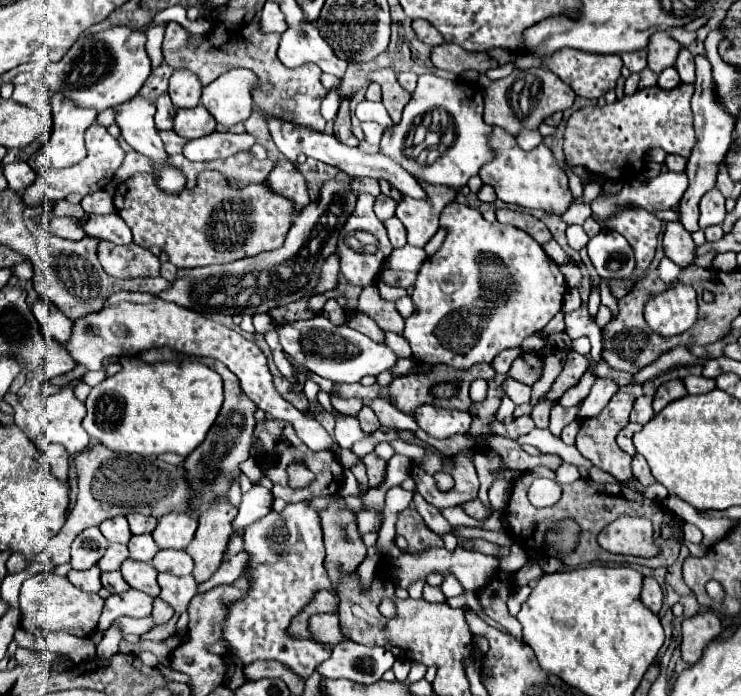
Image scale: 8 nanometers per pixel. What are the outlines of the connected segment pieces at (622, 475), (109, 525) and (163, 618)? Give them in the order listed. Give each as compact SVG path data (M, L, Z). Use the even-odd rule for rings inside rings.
M617 391L611 397L611 401L607 403L607 407L599 415L581 421L581 429L579 429L577 441L575 441L575 447L579 449L579 453L585 459L589 459L595 467L611 473L619 483L627 483L627 481L633 479L633 473L631 473L631 457L627 453L619 451L619 445L615 443L617 433L629 423L629 413L631 413L633 403L635 403L635 397L631 393Z
M125 517L107 519L99 525L99 529L109 543L129 543L129 539L131 539L131 531L129 531Z
M157 597L155 601L153 601L153 619L157 621L157 623L167 623L171 617L173 617L173 607L169 605L169 603L165 603L161 597Z

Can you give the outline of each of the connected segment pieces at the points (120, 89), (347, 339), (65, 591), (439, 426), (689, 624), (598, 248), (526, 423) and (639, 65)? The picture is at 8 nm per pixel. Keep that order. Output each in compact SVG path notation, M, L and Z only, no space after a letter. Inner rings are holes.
M111 27L95 35L81 35L61 61L49 65L49 91L63 91L63 95L73 103L79 103L79 107L95 107L97 111L133 99L151 75L145 41L147 37L143 31L129 27Z
M317 315L303 323L291 323L291 327L277 327L279 341L289 357L305 365L319 377L331 379L335 383L357 383L365 375L379 375L397 363L397 355L387 347L387 343L377 343L363 333L343 325L335 327L327 317Z
M53 571L29 577L21 587L19 603L21 603L21 627L26 631L31 633L42 629L51 633L67 631L75 637L89 637L95 631L103 609L103 599L97 593L83 593L81 589L73 587L67 581L67 577L57 577Z
M419 405L413 409L413 419L431 437L447 439L457 433L467 433L471 425L471 415L467 411L443 409L435 405Z
M701 611L689 619L683 619L683 637L681 637L681 657L689 665L697 663L703 649L709 641L719 637L721 619L713 611Z
M601 229L587 243L589 259L601 279L623 279L635 269L635 257L631 245L617 231Z
M523 415L523 417L519 417L519 419L515 419L511 425L505 425L498 421L494 421L491 423L491 427L498 435L509 437L509 439L517 439L517 437L529 433L531 429L535 429L535 423L533 423L531 415Z
M647 49L631 51L631 53L621 53L621 59L623 59L625 67L631 73L641 73L647 67Z

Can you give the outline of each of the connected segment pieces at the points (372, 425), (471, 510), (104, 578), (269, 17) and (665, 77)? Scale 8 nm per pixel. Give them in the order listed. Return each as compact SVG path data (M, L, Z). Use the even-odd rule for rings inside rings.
M362 407L357 415L361 429L365 433L373 433L381 426L379 420L372 409L369 407Z
M475 499L475 501L471 501L471 503L465 503L463 509L467 511L469 517L479 519L479 521L483 521L483 519L487 519L487 517L491 515L491 509L489 509L485 503L481 503L479 499Z
M111 571L111 573L103 573L101 575L101 583L109 593L123 593L129 589L127 581L123 579L121 571Z
M267 1L263 7L263 17L261 17L261 31L277 31L285 33L287 31L287 21L285 15L281 13L279 5L273 1Z
M671 67L671 69L665 69L663 73L659 73L657 85L659 85L661 89L675 89L675 85L679 85L679 75L677 75L677 71Z

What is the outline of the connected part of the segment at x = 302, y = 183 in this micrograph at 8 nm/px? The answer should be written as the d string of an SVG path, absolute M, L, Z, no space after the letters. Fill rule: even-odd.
M291 161L275 163L275 167L273 167L271 175L267 177L267 181L269 181L269 187L275 193L295 201L297 213L311 201L309 195L307 195L307 181Z

